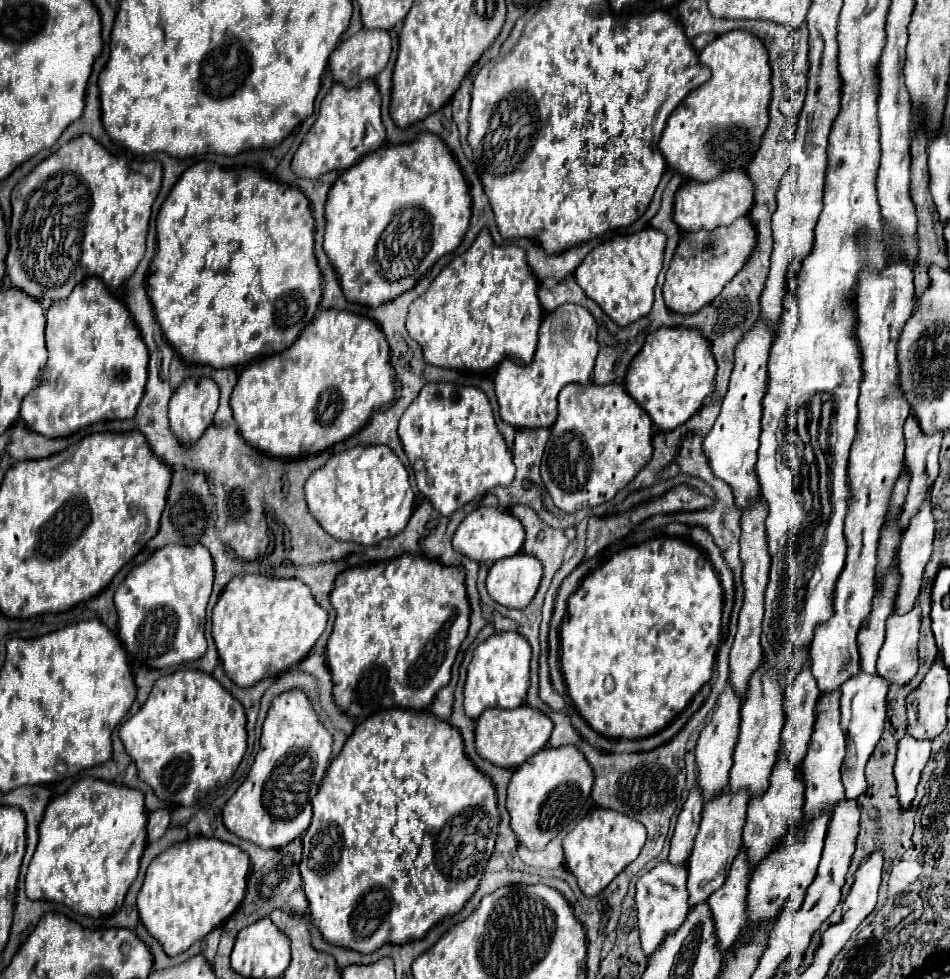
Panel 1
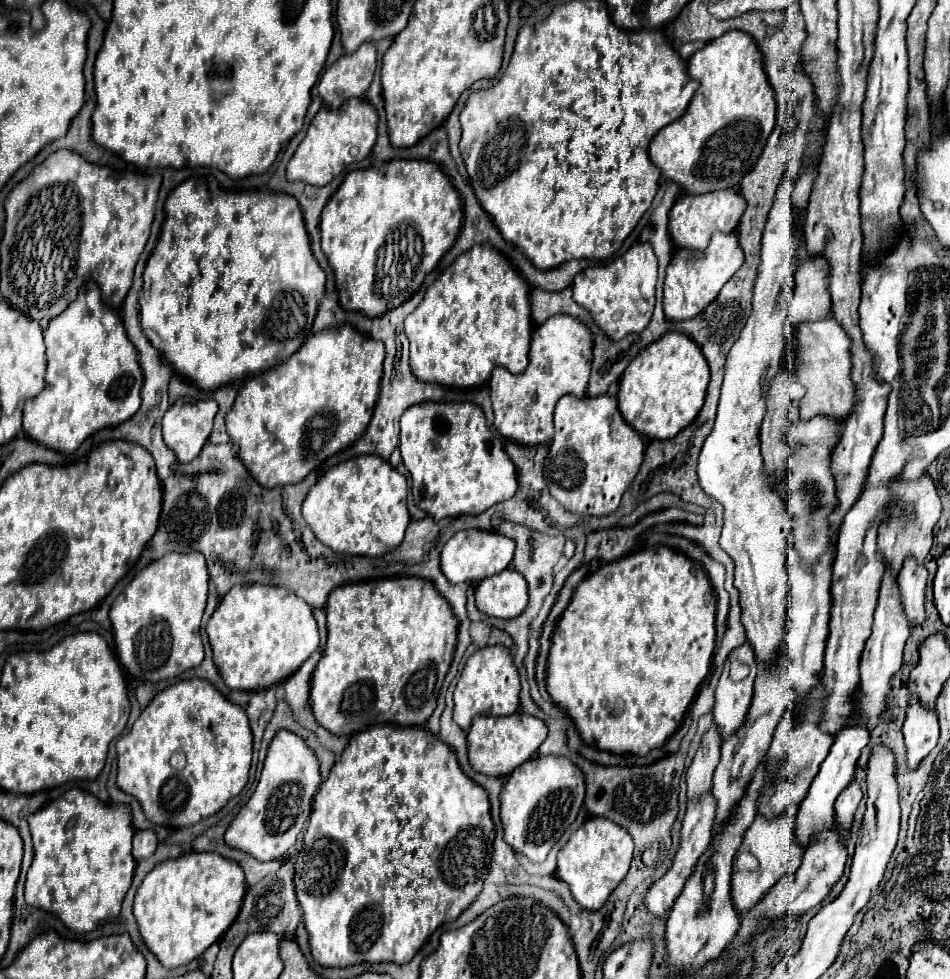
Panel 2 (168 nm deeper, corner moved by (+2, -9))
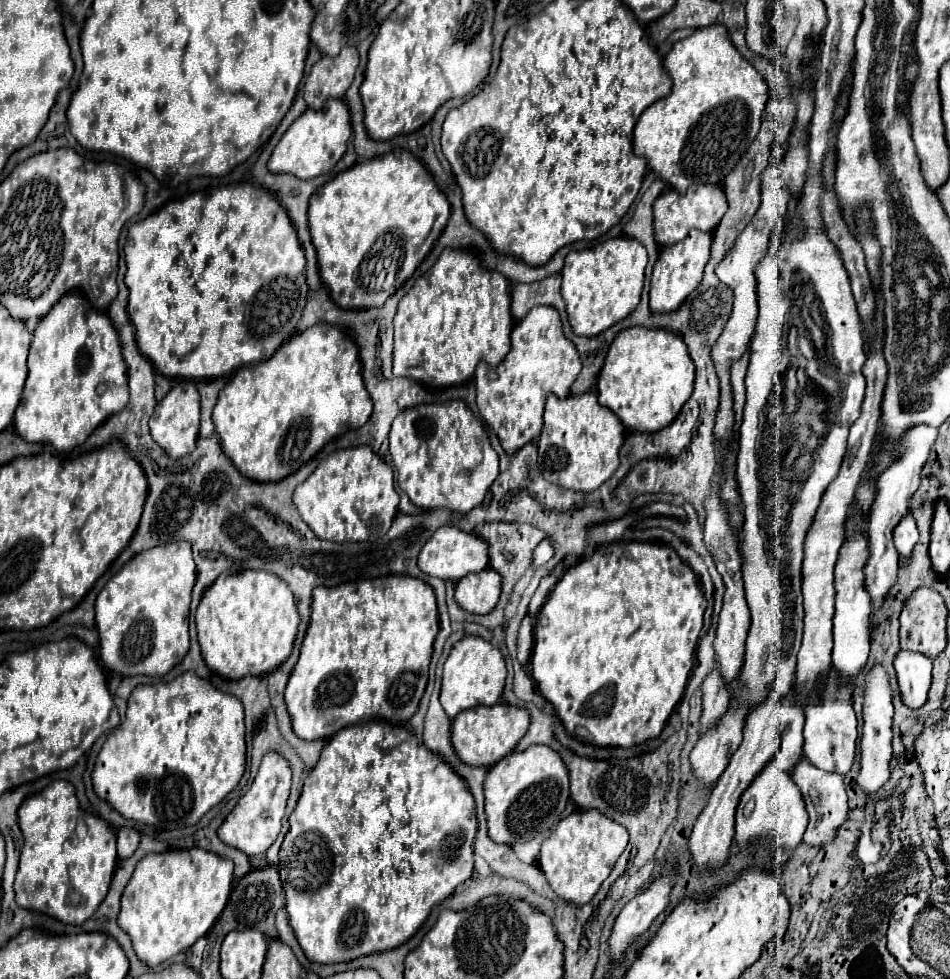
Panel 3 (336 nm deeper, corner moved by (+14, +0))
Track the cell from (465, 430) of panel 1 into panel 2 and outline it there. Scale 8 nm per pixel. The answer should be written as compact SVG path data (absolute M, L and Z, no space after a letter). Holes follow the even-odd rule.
M424 402L410 406L400 420L400 452L406 470L412 476L412 496L418 508L430 514L434 520L456 518L462 514L482 514L490 506L504 502L514 496L516 468L512 460L506 456L502 442L494 438L494 434L486 426L486 418L482 408L470 402L446 404L446 402Z

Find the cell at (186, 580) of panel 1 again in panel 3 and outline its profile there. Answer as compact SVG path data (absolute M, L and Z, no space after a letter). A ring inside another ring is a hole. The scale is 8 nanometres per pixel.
M174 541L168 545L158 545L148 551L138 553L128 561L100 591L96 597L96 627L100 633L100 659L102 663L128 677L128 675L166 675L174 665L178 665L188 649L188 607L190 595L196 581L196 565L192 559L192 547L186 541Z

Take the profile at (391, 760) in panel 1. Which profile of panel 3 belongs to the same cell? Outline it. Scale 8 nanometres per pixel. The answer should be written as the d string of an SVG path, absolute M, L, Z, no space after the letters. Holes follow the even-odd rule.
M382 719L364 721L338 731L322 749L318 763L314 765L312 773L304 781L304 789L298 799L298 805L290 815L290 831L284 837L280 849L280 861L278 861L278 873L286 895L286 911L304 955L316 963L340 963L340 961L352 961L362 955L388 951L406 943L426 921L430 909L442 903L444 899L448 899L450 895L454 895L456 887L472 877L474 873L472 847L474 847L476 831L478 831L478 819L476 819L474 797L470 795L470 789L466 787L464 779L448 763L444 763L434 751L430 751L412 731Z

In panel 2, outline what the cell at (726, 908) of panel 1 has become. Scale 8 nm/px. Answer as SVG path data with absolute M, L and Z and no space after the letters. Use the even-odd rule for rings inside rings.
M782 812L776 818L756 816L752 826L744 834L744 842L738 852L746 852L746 850L758 858L758 868L752 872L734 870L734 874L732 874L732 900L734 900L734 906L738 912L746 912L746 910L754 908L760 902L760 898L766 894L768 888L772 888L790 870L794 872L798 868L798 864L802 862L802 852L804 852L804 848L798 844L796 836L794 836L794 818L788 816L786 812Z

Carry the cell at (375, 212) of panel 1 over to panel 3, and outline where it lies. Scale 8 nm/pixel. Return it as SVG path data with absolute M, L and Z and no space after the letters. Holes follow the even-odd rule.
M388 153L364 163L356 163L336 179L328 181L310 197L310 235L318 253L320 279L330 289L332 301L342 309L382 307L398 287L416 271L430 253L450 217L450 203L438 189L428 169L410 153Z

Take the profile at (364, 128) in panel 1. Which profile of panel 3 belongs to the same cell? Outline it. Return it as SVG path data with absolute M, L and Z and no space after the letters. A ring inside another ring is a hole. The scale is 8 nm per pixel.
M328 99L326 105L318 111L306 109L284 133L276 145L268 169L272 173L292 173L298 179L314 179L328 173L346 153L350 139L350 109L344 99Z

